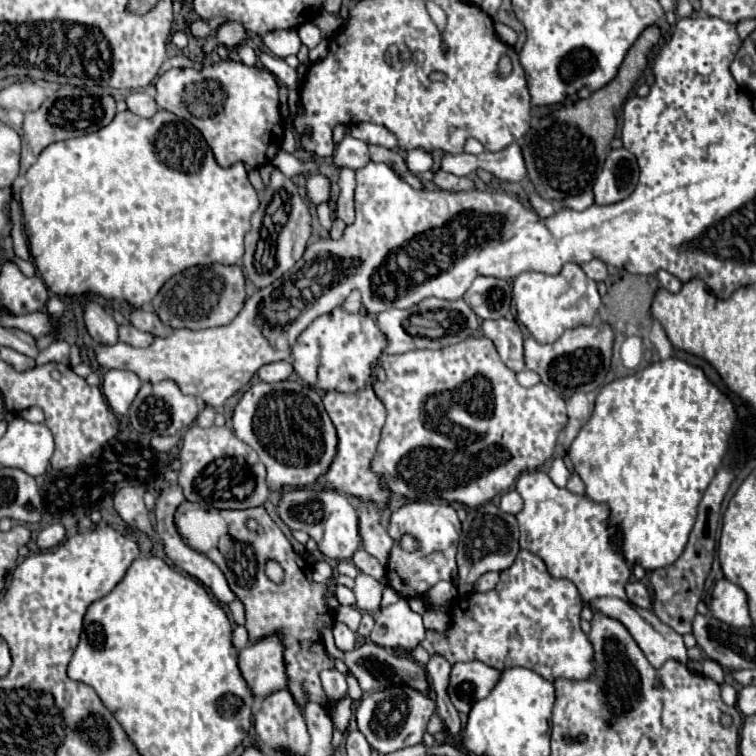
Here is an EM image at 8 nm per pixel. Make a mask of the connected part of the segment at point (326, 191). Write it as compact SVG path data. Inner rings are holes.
M310 175L306 189L308 189L308 197L314 205L330 199L330 181L324 175Z

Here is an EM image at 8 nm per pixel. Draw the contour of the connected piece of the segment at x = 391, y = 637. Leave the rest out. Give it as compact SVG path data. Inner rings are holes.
M406 599L384 607L370 633L370 641L386 649L416 649L424 639L422 617L408 607Z

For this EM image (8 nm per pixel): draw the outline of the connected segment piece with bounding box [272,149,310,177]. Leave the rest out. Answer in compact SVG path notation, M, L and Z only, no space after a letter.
M278 151L278 155L272 159L272 163L278 165L278 169L286 175L286 177L294 177L294 175L308 175L310 173L310 165L296 159L294 155L286 153L286 151Z

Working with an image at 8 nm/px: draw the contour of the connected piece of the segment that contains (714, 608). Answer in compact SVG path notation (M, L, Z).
M720 579L714 585L710 613L712 613L712 617L716 617L722 623L732 625L732 627L750 627L752 625L746 593L738 585L734 585L726 579Z

